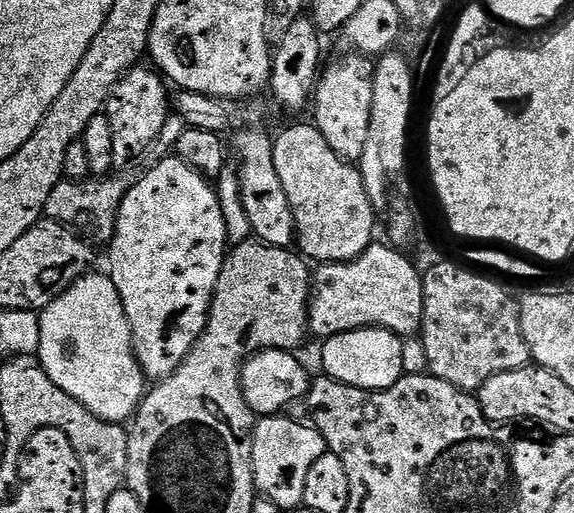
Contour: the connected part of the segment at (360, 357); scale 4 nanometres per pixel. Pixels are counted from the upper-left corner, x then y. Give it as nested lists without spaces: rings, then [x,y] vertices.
[[[362,327],[335,335],[322,344],[322,374],[328,379],[336,379],[357,389],[387,391],[404,376],[403,344],[404,340],[400,336],[384,327]]]

